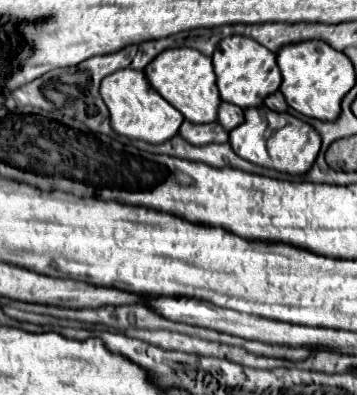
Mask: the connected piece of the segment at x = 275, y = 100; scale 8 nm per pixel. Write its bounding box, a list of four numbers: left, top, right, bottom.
[264,92,288,112]

